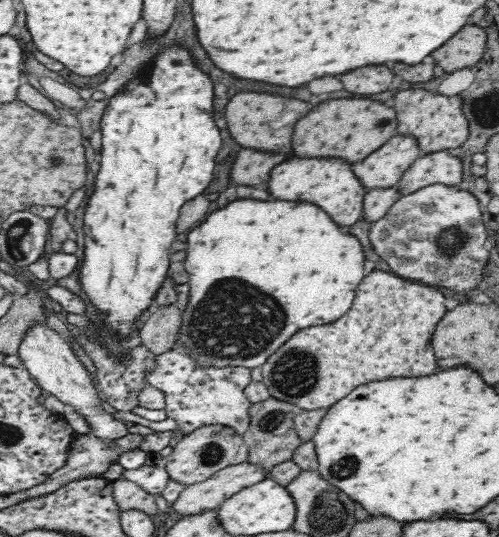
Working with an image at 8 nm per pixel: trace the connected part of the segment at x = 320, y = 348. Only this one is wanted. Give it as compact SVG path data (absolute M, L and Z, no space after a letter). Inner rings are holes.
M377 271L369 275L355 291L353 307L335 323L323 327L309 327L299 331L277 349L262 365L262 382L271 398L280 402L287 402L302 410L327 411L340 399L347 397L355 387L371 383L371 381L385 381L393 377L425 377L437 371L431 337L437 323L445 317L445 298L447 292L433 287L425 287L419 283L403 281L400 276L391 271L383 273Z

